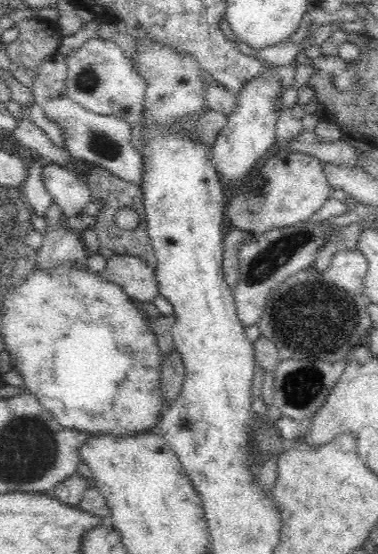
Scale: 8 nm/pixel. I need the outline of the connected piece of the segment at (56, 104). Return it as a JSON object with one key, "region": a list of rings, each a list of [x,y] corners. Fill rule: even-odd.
{"region":[[[56,53],[53,58],[46,60],[41,65],[39,74],[30,89],[33,92],[36,111],[45,111],[46,115],[56,121],[63,129],[67,155],[91,161],[112,173],[116,179],[132,183],[142,189],[142,185],[144,185],[144,162],[143,157],[130,145],[130,124],[114,117],[92,113],[74,103],[65,94],[67,76],[65,58],[61,53]]]}

